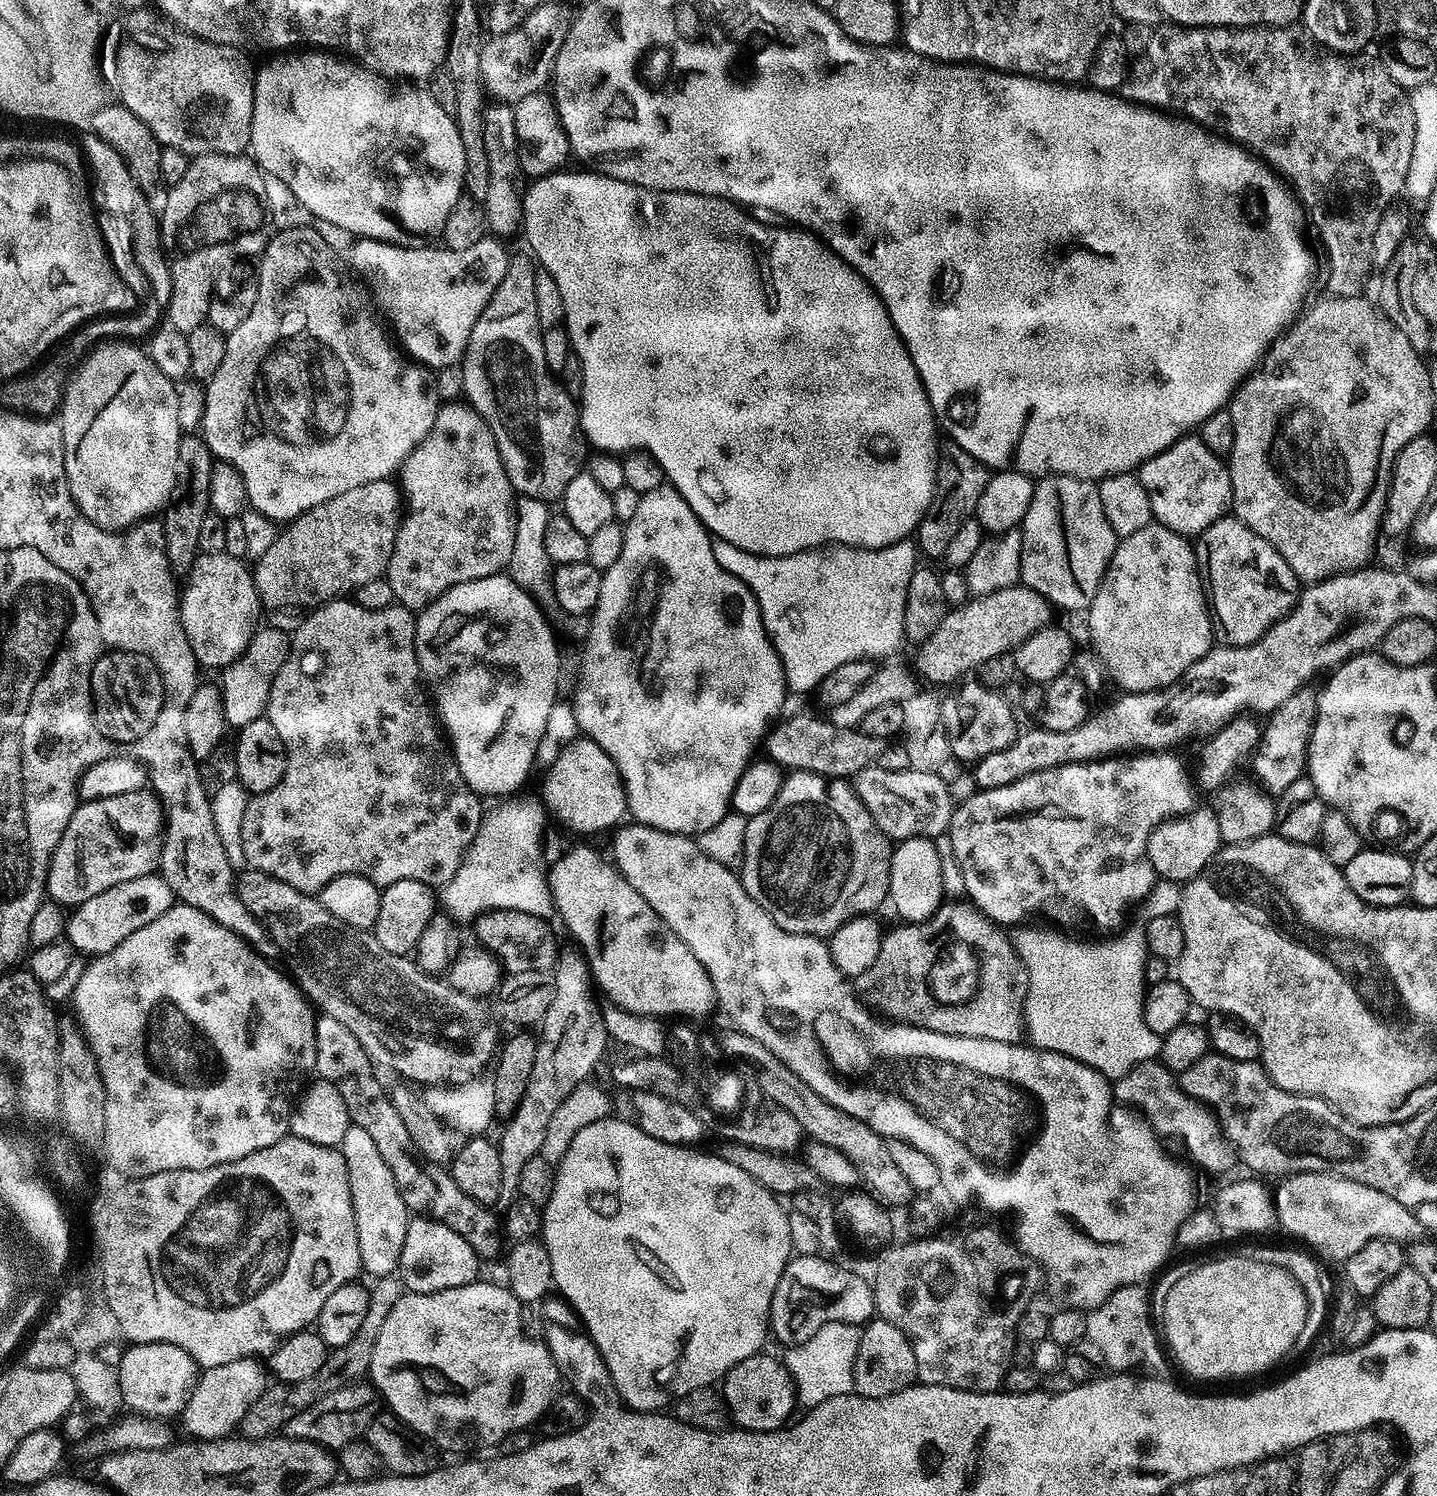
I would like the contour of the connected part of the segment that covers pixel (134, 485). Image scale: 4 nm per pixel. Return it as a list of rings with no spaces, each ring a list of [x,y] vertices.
[[[108,342],[97,347],[87,357],[89,360],[81,366],[80,373],[76,372],[73,375],[74,387],[71,395],[67,395],[63,407],[58,412],[58,423],[64,435],[64,465],[70,494],[83,516],[90,518],[90,522],[94,522],[98,527],[109,530],[127,530],[143,520],[163,513],[168,506],[168,501],[172,499],[172,491],[176,485],[178,442],[182,431],[178,422],[178,395],[175,394],[175,383],[170,378],[166,378],[166,374],[162,374],[162,370],[158,370],[158,366],[154,366],[154,362],[143,347],[135,348],[135,346],[137,345],[132,342]]]

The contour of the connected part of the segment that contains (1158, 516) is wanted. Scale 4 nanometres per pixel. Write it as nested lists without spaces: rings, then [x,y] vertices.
[[[1196,434],[1182,437],[1166,450],[1162,450],[1162,454],[1140,465],[1138,475],[1142,486],[1146,486],[1147,496],[1150,497],[1153,521],[1185,538],[1195,538],[1206,531],[1215,520],[1229,511],[1232,503],[1232,483],[1227,463],[1221,457],[1213,455],[1210,450],[1206,450],[1206,446]]]

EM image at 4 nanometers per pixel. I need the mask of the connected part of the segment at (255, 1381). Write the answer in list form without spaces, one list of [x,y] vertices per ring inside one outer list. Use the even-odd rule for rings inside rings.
[[[256,1358],[226,1362],[226,1366],[205,1368],[199,1373],[188,1404],[184,1407],[182,1421],[189,1437],[196,1440],[222,1440],[231,1437],[246,1418],[246,1410],[258,1402],[258,1398],[270,1386],[270,1372]]]

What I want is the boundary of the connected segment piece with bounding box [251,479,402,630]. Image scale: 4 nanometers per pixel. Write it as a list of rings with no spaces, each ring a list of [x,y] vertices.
[[[391,479],[375,480],[366,482],[366,486],[353,486],[338,494],[338,498],[330,498],[330,502],[306,510],[285,527],[288,528],[285,532],[284,529],[277,531],[270,550],[255,557],[251,569],[260,607],[267,613],[267,623],[273,628],[295,630],[305,616],[324,604],[355,593],[356,588],[366,586],[366,582],[381,579],[387,573],[390,554],[394,550],[396,530],[402,519],[401,508],[402,498],[397,485]]]

